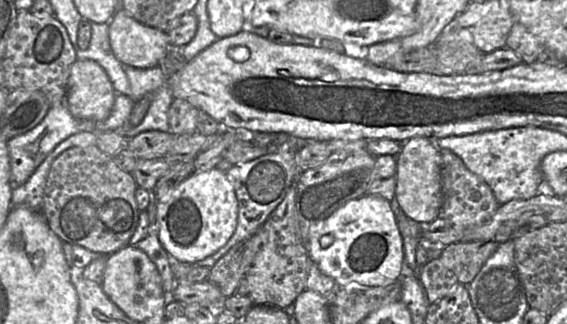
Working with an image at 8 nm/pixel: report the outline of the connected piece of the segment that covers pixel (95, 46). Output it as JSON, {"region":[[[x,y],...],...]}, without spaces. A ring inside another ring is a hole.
{"region":[[[91,22],[91,39],[86,49],[79,47],[79,55],[85,56],[86,59],[96,61],[106,71],[116,93],[130,95],[131,87],[127,78],[124,65],[114,55],[109,42],[109,24]]]}

